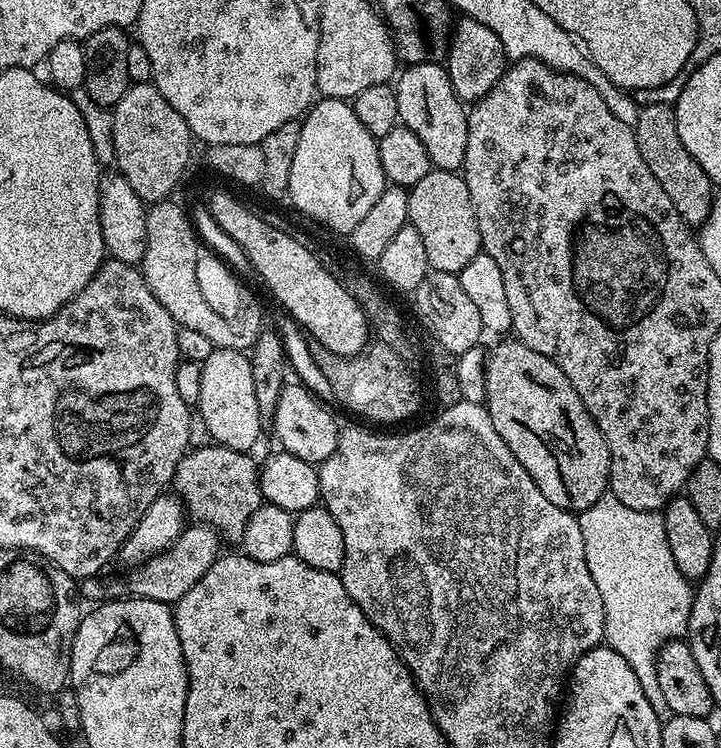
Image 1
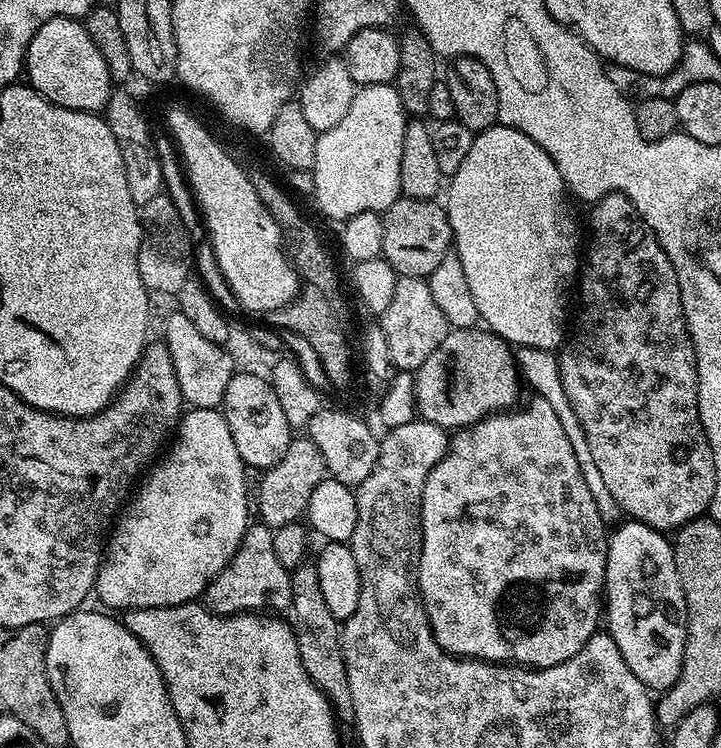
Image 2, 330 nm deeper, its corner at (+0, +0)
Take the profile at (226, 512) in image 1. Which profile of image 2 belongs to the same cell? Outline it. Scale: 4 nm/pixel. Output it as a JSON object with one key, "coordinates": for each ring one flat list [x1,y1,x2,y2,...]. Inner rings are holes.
{"coordinates":[[300,434,290,442,282,462,267,469,261,476,264,477,260,480,260,489,254,492,254,508,260,511,259,519,275,530,297,523,307,513,310,494,314,494,314,486,326,479,326,469,318,446,314,446,307,435]]}

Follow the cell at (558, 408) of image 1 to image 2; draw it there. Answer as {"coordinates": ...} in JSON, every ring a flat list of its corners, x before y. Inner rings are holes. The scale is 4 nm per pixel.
{"coordinates":[[480,326,449,330,438,342,438,350,416,369,414,379,417,417,445,430,468,428,485,416,505,411,517,403,522,387,513,345]]}

